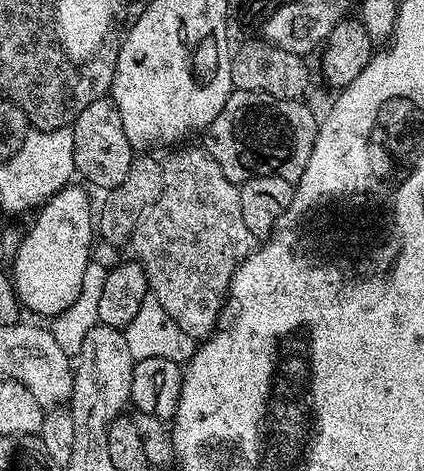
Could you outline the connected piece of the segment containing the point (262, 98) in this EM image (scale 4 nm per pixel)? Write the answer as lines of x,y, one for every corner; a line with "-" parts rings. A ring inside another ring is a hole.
235,89
226,98
226,106
218,110
218,118
203,133
203,147
234,185
255,176
277,176
298,182
306,162
310,162
318,127
318,116
304,103
303,99
283,100
266,92

